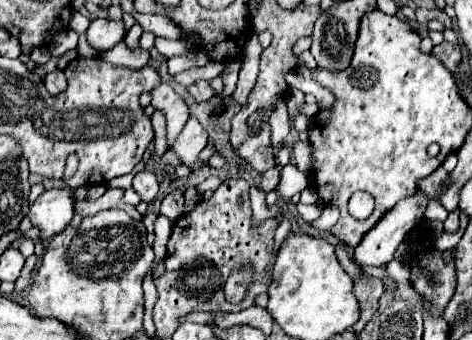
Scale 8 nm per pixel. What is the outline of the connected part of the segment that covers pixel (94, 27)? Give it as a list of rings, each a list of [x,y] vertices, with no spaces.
[[[107,17],[95,19],[89,29],[87,29],[87,39],[89,45],[97,51],[109,51],[113,49],[119,41],[123,41],[127,29],[123,21],[111,21]]]

